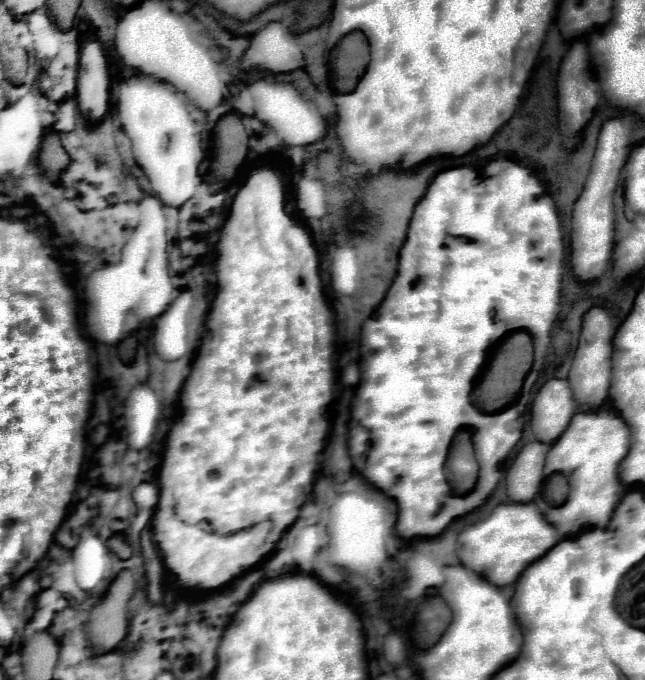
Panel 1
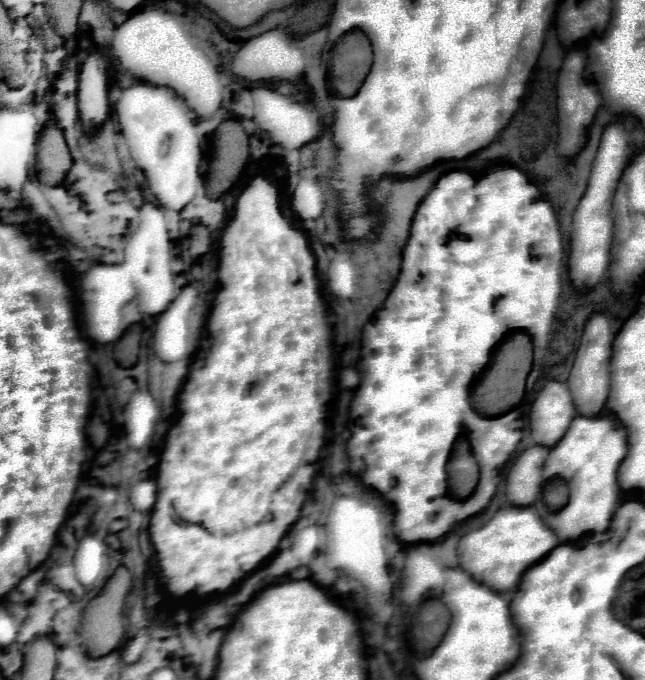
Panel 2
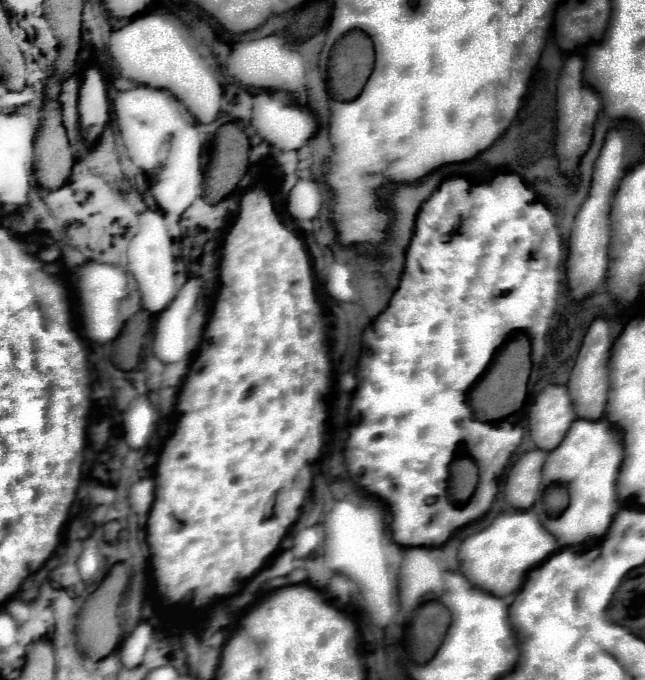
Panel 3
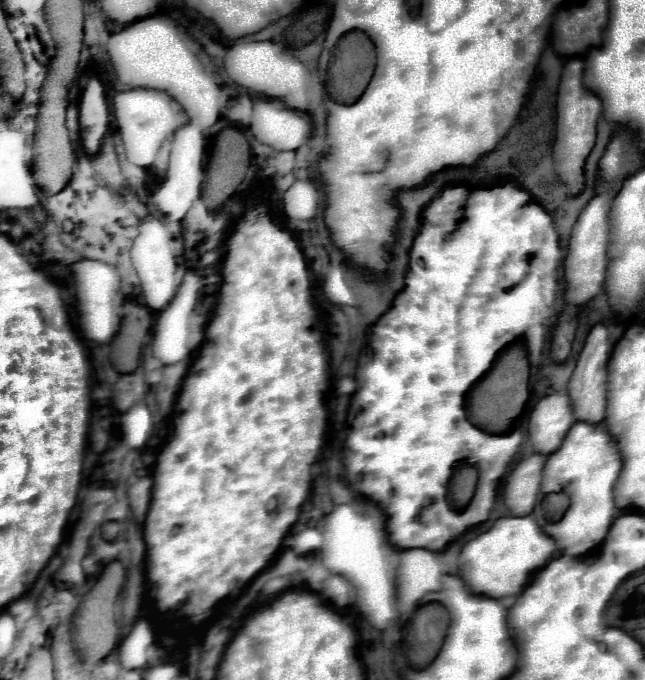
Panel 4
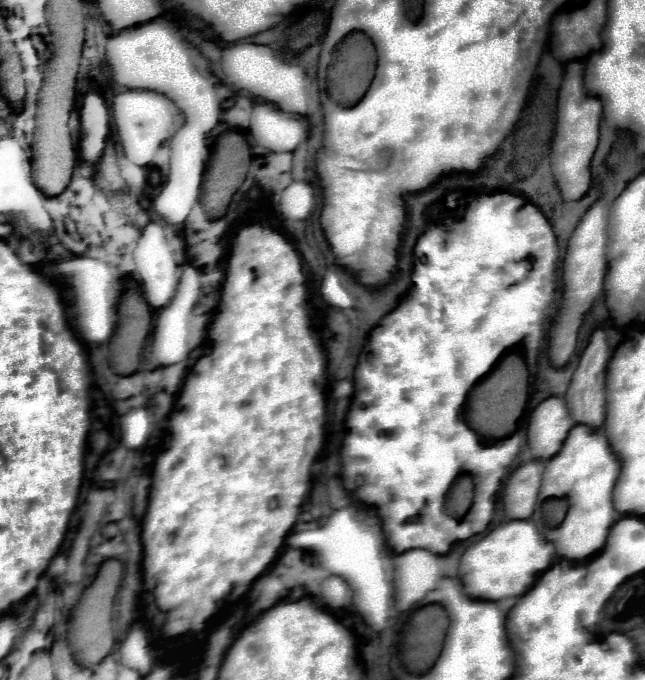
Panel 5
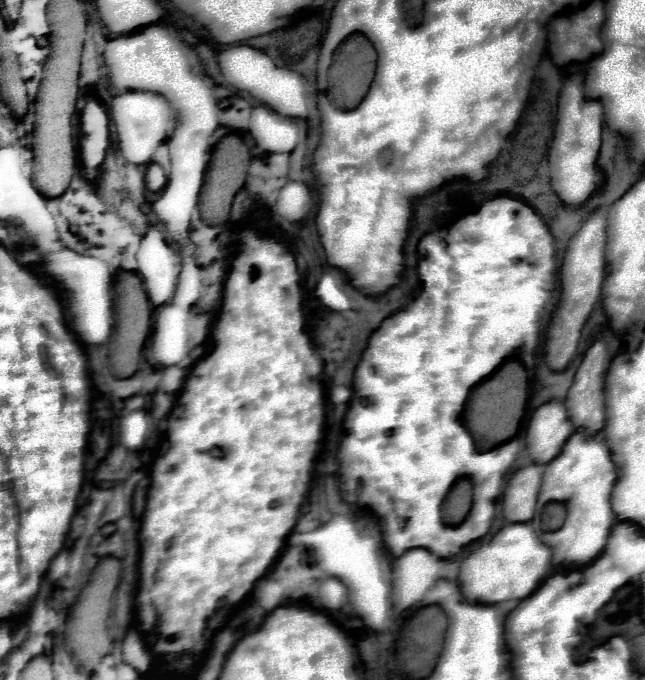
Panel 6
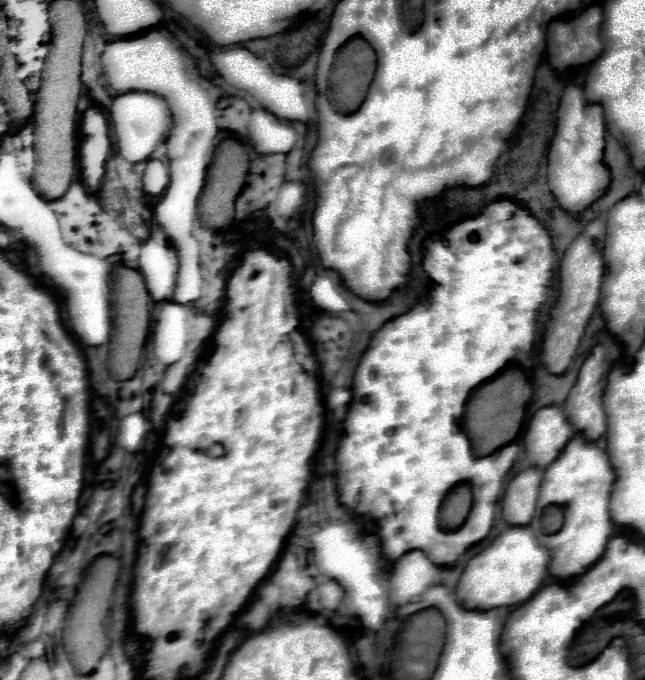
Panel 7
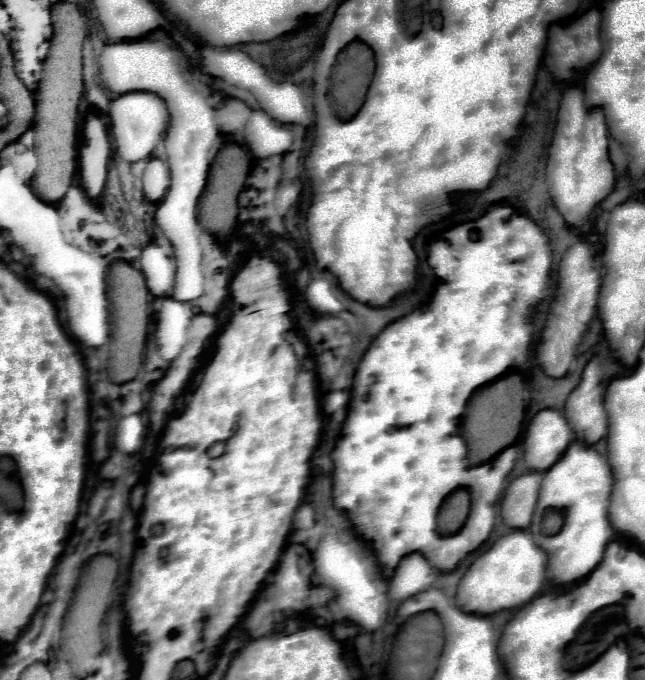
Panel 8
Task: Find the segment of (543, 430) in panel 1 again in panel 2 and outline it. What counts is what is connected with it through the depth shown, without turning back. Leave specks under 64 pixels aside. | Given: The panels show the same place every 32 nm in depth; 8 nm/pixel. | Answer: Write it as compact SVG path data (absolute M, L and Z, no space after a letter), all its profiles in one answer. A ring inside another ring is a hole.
M548 382L538 392L538 396L536 396L536 400L532 402L532 408L530 408L530 430L532 430L534 444L552 448L552 444L556 444L556 440L560 440L560 436L564 436L564 432L568 430L572 416L576 416L576 410L574 410L568 386L564 382Z

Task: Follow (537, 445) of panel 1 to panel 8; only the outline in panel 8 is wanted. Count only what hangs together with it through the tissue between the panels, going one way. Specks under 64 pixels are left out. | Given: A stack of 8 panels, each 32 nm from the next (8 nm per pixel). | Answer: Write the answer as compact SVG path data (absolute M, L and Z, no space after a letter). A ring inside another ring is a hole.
M528 472L516 478L502 500L502 520L512 528L530 528L530 520L536 508L538 490L540 490L540 472Z

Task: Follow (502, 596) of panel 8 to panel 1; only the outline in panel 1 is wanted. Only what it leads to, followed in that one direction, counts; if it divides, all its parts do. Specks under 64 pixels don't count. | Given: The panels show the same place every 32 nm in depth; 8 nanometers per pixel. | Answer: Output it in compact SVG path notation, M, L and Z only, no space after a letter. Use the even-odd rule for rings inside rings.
M512 502L512 504L496 506L486 520L466 528L458 536L456 554L460 558L460 564L464 564L464 568L472 568L472 572L480 572L484 580L492 580L492 584L500 584L500 588L508 588L516 584L520 572L524 572L528 564L542 558L558 542L560 536L556 528L542 518L534 502L528 504Z

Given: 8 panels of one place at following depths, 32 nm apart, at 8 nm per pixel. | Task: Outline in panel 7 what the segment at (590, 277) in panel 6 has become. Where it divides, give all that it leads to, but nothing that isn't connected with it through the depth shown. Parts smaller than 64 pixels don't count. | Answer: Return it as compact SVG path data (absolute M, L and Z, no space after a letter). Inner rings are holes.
M598 218L586 224L584 232L564 252L564 258L560 262L560 296L558 296L558 302L552 306L550 320L544 330L544 342L542 342L542 354L540 354L540 360L550 374L560 376L568 370L572 356L578 348L578 342L584 334L584 328L588 320L592 318L592 312L598 304L600 282L604 272L602 244L604 244L604 222Z

